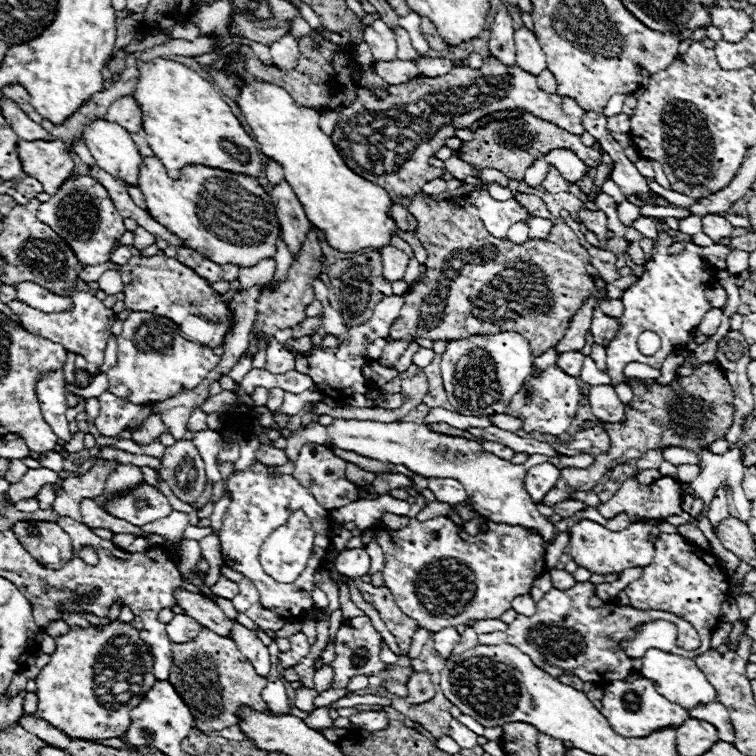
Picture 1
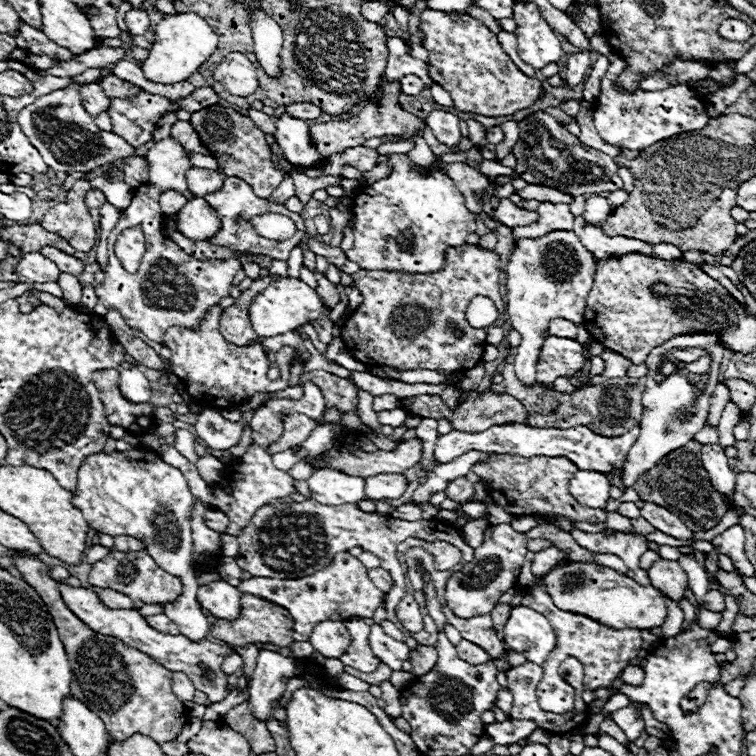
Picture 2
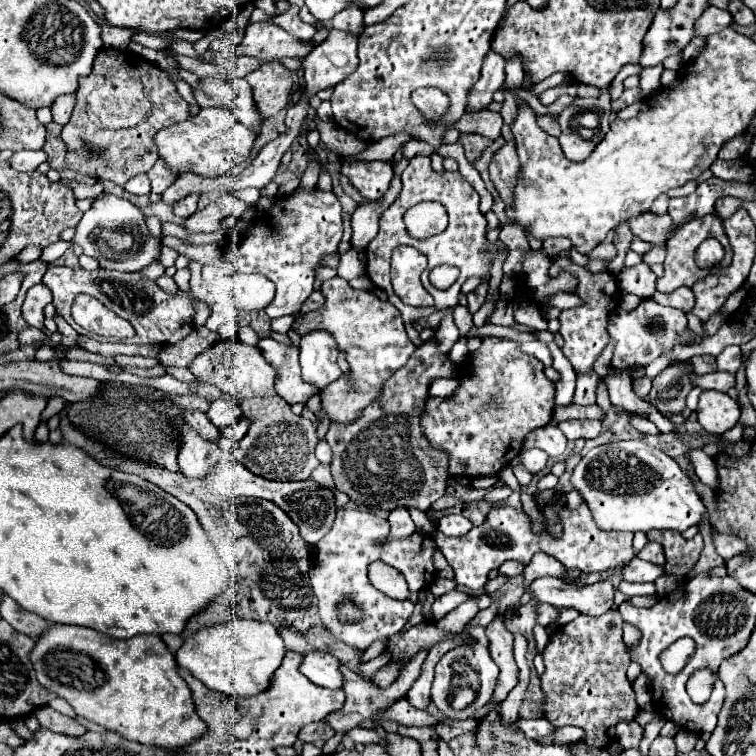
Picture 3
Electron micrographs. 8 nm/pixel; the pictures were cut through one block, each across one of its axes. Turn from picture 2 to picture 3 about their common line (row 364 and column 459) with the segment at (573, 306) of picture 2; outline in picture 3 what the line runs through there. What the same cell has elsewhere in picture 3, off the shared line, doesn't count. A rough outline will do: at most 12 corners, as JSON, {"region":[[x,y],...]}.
{"region":[[446,514],[438,530],[446,536],[464,536],[472,522],[462,514]]}

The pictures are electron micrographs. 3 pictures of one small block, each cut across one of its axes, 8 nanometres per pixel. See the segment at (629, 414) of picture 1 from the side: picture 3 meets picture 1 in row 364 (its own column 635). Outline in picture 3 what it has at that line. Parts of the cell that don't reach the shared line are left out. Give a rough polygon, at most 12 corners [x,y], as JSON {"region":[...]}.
{"region":[[618,610],[546,644],[544,718],[588,750],[638,714]]}

